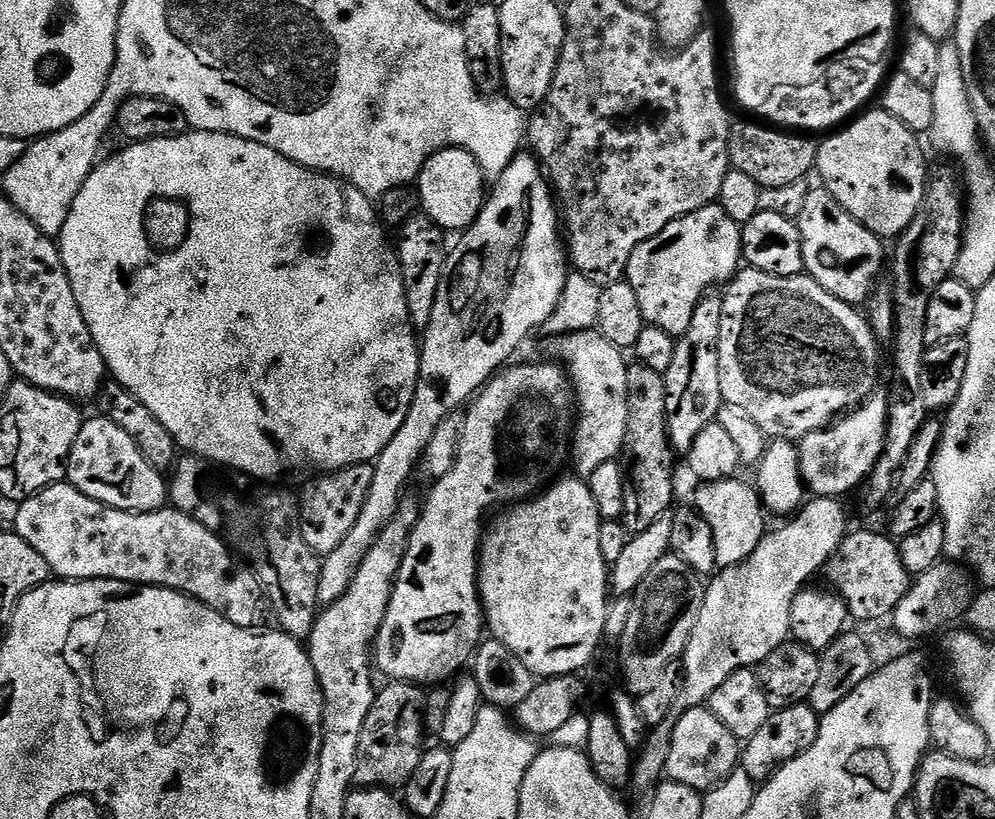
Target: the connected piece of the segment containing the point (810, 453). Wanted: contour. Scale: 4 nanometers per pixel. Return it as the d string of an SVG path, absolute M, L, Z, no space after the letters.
M873 394L860 407L799 441L800 476L804 479L805 489L813 497L833 498L844 498L847 492L854 491L856 487L857 491L872 475L874 466L880 461L887 434L888 397Z

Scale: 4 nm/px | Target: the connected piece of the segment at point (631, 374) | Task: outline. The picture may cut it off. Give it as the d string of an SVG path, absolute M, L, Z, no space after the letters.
M639 362L629 363L626 370L628 391L628 421L622 453L626 506L622 523L629 533L635 534L654 526L658 518L669 515L672 495L676 492L676 464L672 443L668 437L666 418L666 382L664 373L650 370Z

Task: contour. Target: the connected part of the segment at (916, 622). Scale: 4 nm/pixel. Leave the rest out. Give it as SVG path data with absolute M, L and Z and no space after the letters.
M941 562L913 579L908 587L906 598L898 602L892 611L890 624L896 627L900 636L908 640L920 640L923 636L932 636L939 628L952 624L967 613L973 599L973 577L958 563Z

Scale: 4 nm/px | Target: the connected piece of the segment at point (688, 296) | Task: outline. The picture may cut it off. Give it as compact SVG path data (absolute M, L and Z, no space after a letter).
M719 203L708 204L702 210L694 210L694 214L686 214L682 218L672 220L670 226L666 226L666 230L662 230L662 234L658 234L654 238L650 238L646 242L642 242L634 250L634 254L630 254L630 262L628 263L627 281L630 286L634 286L634 294L638 297L638 304L642 306L642 318L645 325L657 328L658 330L666 330L666 334L679 338L682 334L686 334L687 328L690 326L690 318L694 318L694 310L698 306L698 302L703 300L705 296L713 291L715 284L721 286L727 285L732 277L740 271L742 267L742 257L744 255L744 247L742 246L742 228L741 225L734 222L734 218L730 218L730 214L726 214L726 210L722 210Z

